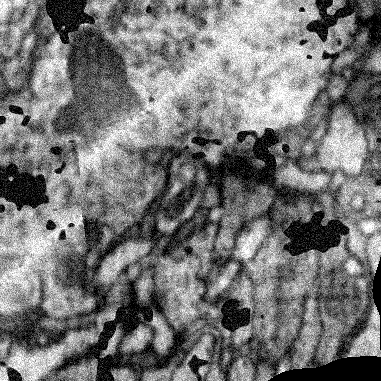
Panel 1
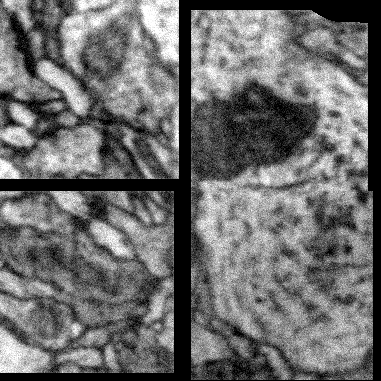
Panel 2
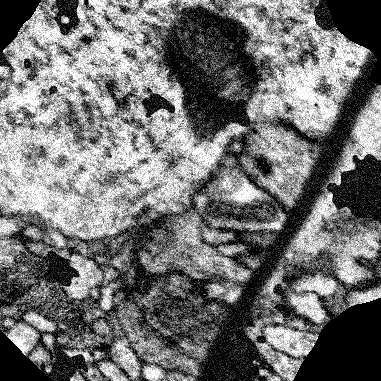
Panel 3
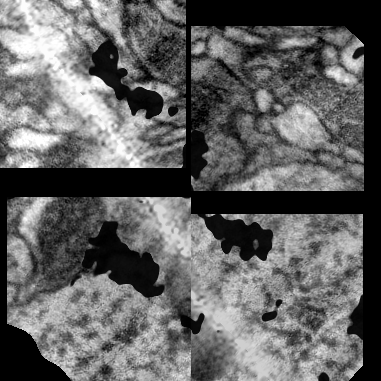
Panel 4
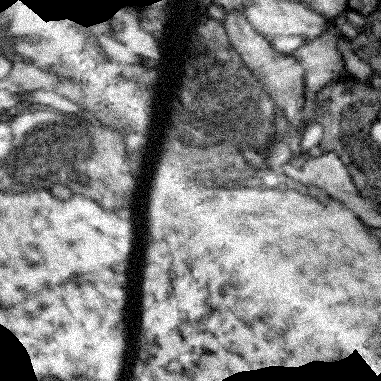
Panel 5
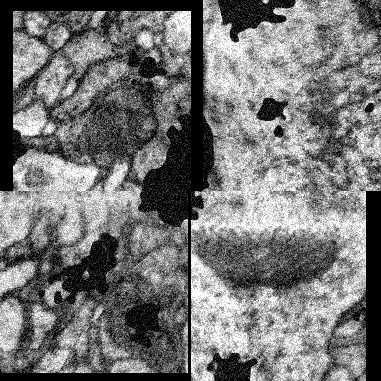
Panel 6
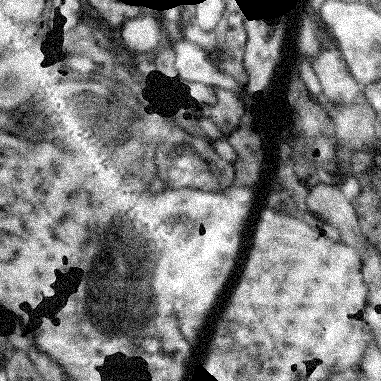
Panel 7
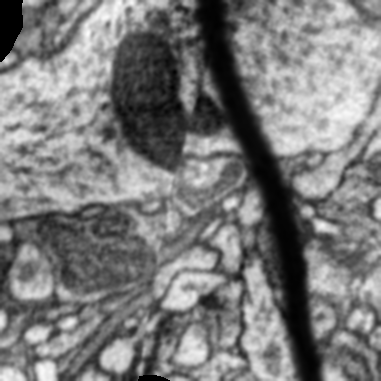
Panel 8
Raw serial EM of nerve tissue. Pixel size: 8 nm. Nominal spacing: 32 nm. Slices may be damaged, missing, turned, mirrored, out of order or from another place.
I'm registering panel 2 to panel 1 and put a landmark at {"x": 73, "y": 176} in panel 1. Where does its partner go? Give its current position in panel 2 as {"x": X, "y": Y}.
{"x": 200, "y": 87}

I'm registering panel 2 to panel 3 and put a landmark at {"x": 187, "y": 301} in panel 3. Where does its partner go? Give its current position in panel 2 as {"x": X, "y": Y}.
{"x": 120, "y": 268}

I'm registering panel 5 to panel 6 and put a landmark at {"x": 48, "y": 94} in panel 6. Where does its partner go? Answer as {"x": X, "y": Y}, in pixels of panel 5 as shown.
{"x": 269, "y": 15}

